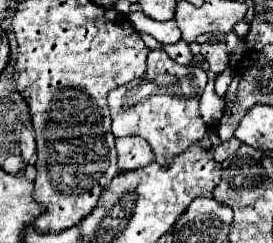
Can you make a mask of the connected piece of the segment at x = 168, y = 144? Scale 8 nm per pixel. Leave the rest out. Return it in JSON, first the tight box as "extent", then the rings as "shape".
{"extent":[108,51,206,165],"shape":[[[150,51],[146,73],[140,79],[134,79],[118,89],[112,89],[108,93],[108,107],[112,113],[112,133],[114,137],[144,137],[160,165],[168,165],[170,157],[176,153],[182,153],[188,145],[202,139],[206,133],[206,123],[198,113],[198,97],[202,95],[206,87],[206,73],[198,65],[178,65],[174,59],[170,59],[164,51]]]}

